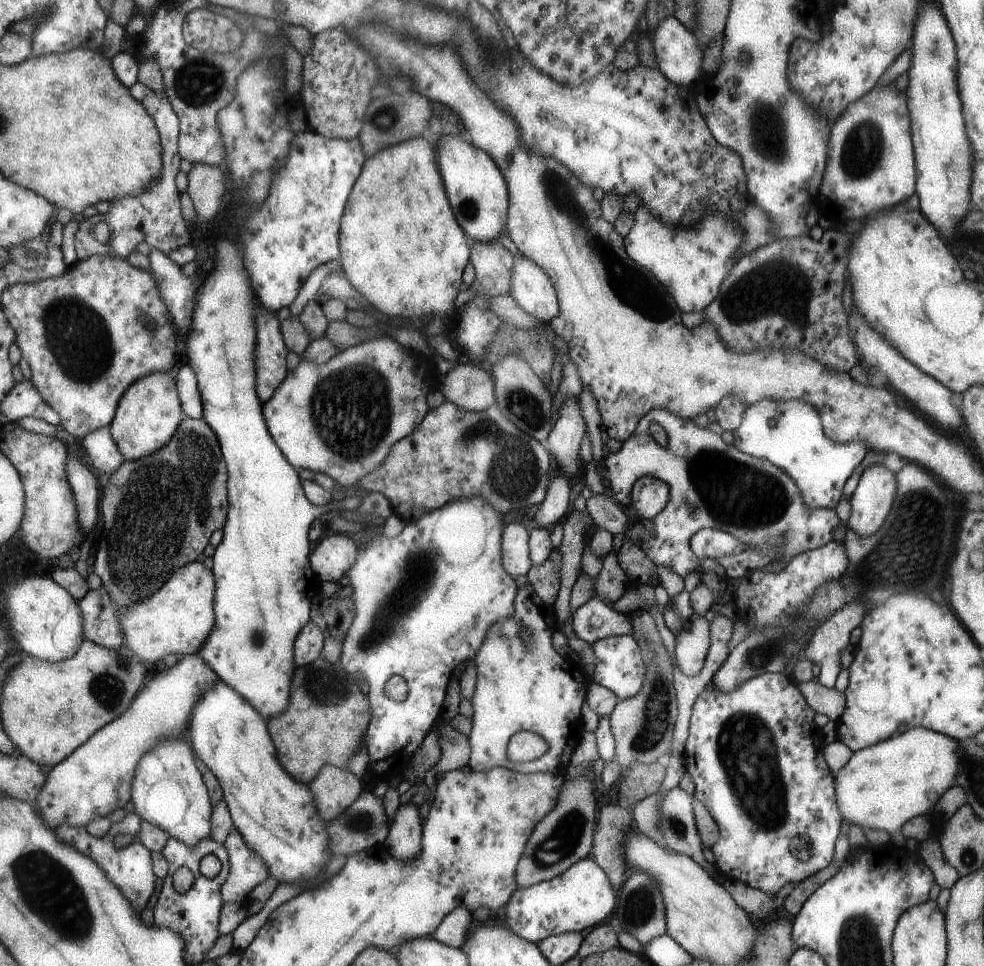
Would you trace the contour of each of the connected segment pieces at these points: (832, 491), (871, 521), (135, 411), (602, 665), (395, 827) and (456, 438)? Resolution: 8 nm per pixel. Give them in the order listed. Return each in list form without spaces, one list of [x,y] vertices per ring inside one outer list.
[[[764,398],[748,406],[742,414],[740,426],[732,432],[733,445],[742,453],[755,454],[783,468],[787,476],[799,484],[804,505],[811,508],[833,509],[841,496],[841,486],[867,448],[863,441],[839,444],[823,432],[819,414],[809,404],[787,399],[787,402]]]
[[[881,463],[867,466],[850,495],[850,515],[845,522],[863,540],[886,520],[896,496],[895,477]]]
[[[151,373],[143,379],[139,379],[123,395],[122,402],[119,403],[118,411],[109,429],[126,460],[136,461],[137,459],[143,459],[146,456],[154,455],[157,451],[161,451],[174,438],[174,434],[178,431],[178,428],[186,417],[176,377],[171,378],[168,373]]]
[[[611,635],[591,644],[595,656],[593,674],[590,681],[611,689],[617,698],[633,696],[641,687],[644,675],[642,654],[631,635]]]
[[[412,801],[399,804],[390,826],[390,835],[386,838],[390,854],[402,861],[416,859],[422,849],[423,823],[424,820],[421,817],[421,812],[419,812],[419,807],[415,806]]]
[[[445,400],[432,408],[409,436],[395,443],[383,464],[364,476],[359,486],[367,493],[386,494],[395,512],[407,522],[419,520],[426,512],[437,510],[451,501],[475,496],[485,497],[504,515],[511,509],[519,510],[531,504],[539,507],[546,496],[551,471],[551,456],[544,444],[509,420],[497,403],[486,411],[473,412]]]

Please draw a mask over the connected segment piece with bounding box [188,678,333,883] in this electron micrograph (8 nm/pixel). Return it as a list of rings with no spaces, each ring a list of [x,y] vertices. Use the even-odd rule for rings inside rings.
[[[219,679],[194,707],[188,732],[197,758],[204,760],[219,779],[228,802],[235,828],[242,832],[254,850],[270,868],[270,876],[280,883],[317,878],[331,858],[329,824],[318,813],[316,798],[309,785],[302,783],[282,765],[268,721],[242,694],[224,679]]]

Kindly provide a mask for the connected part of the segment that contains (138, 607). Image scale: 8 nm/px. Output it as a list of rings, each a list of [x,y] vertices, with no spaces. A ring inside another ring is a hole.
[[[193,562],[193,564],[183,566],[153,596],[132,605],[131,608],[116,610],[122,620],[125,645],[147,662],[159,662],[167,654],[182,657],[199,653],[206,646],[215,628],[215,595],[215,575],[212,569],[207,568],[203,562]]]

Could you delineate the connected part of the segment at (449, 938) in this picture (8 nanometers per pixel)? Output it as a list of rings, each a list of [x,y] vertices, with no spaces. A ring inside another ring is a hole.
[[[457,907],[443,919],[433,936],[443,944],[462,949],[476,922],[467,908]]]

